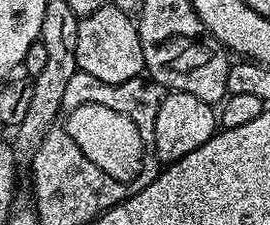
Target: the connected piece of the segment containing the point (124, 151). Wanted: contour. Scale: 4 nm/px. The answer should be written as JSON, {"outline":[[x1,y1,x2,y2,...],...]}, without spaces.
{"outline":[[96,103,72,107,66,115,65,134,73,137,77,149,81,149,81,153,85,153,85,157,89,157,89,161,93,161,97,169,109,173,109,177,130,184,131,178,143,167,143,135,139,132,140,124,135,124,128,112]]}

